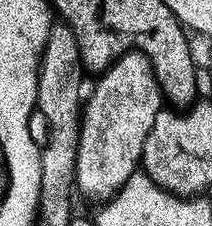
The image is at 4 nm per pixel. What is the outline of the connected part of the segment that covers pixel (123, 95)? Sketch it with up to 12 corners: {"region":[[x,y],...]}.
{"region":[[124,52],[83,104],[75,188],[104,202],[138,171],[163,106]]}

